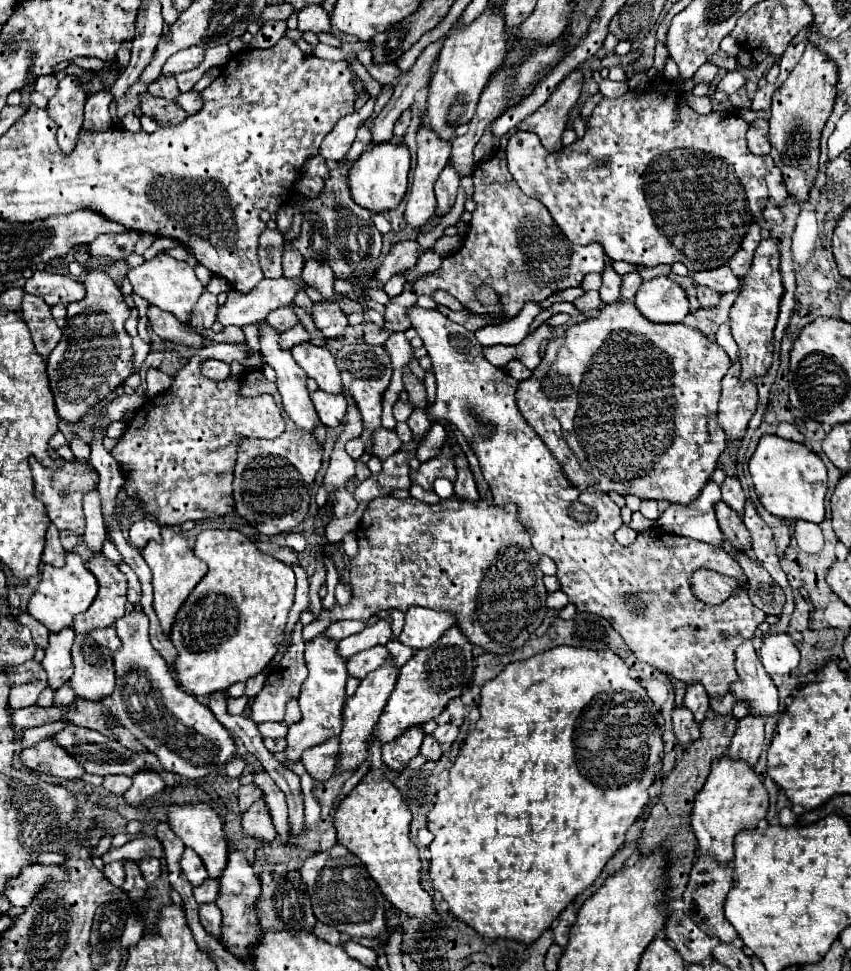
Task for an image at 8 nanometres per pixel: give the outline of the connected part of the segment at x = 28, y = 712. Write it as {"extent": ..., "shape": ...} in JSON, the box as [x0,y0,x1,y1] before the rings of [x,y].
{"extent":[12,704,74,728],"shape":[[[74,704],[68,706],[48,706],[48,708],[40,708],[40,706],[28,706],[28,708],[20,708],[12,712],[12,724],[18,728],[32,728],[32,726],[42,726],[48,722],[56,722],[56,720],[64,720],[64,712],[72,710]]]}

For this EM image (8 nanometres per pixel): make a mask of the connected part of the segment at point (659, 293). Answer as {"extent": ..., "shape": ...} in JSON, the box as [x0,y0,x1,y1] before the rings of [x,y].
{"extent":[634,276,690,322],"shape":[[[666,276],[642,282],[634,304],[652,322],[682,322],[690,312],[686,292]]]}

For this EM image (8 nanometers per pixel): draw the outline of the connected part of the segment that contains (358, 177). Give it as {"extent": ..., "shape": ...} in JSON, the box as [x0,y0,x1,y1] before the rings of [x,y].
{"extent":[350,144,410,212],"shape":[[[372,144],[350,168],[350,192],[354,202],[372,212],[392,210],[400,204],[408,188],[408,170],[410,170],[410,150],[406,144]]]}

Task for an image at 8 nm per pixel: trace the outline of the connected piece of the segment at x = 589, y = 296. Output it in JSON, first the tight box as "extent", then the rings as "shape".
{"extent":[573,290,602,313],"shape":[[[597,290],[587,291],[583,296],[576,299],[573,303],[576,308],[587,313],[589,311],[598,310],[602,306],[600,294]]]}

